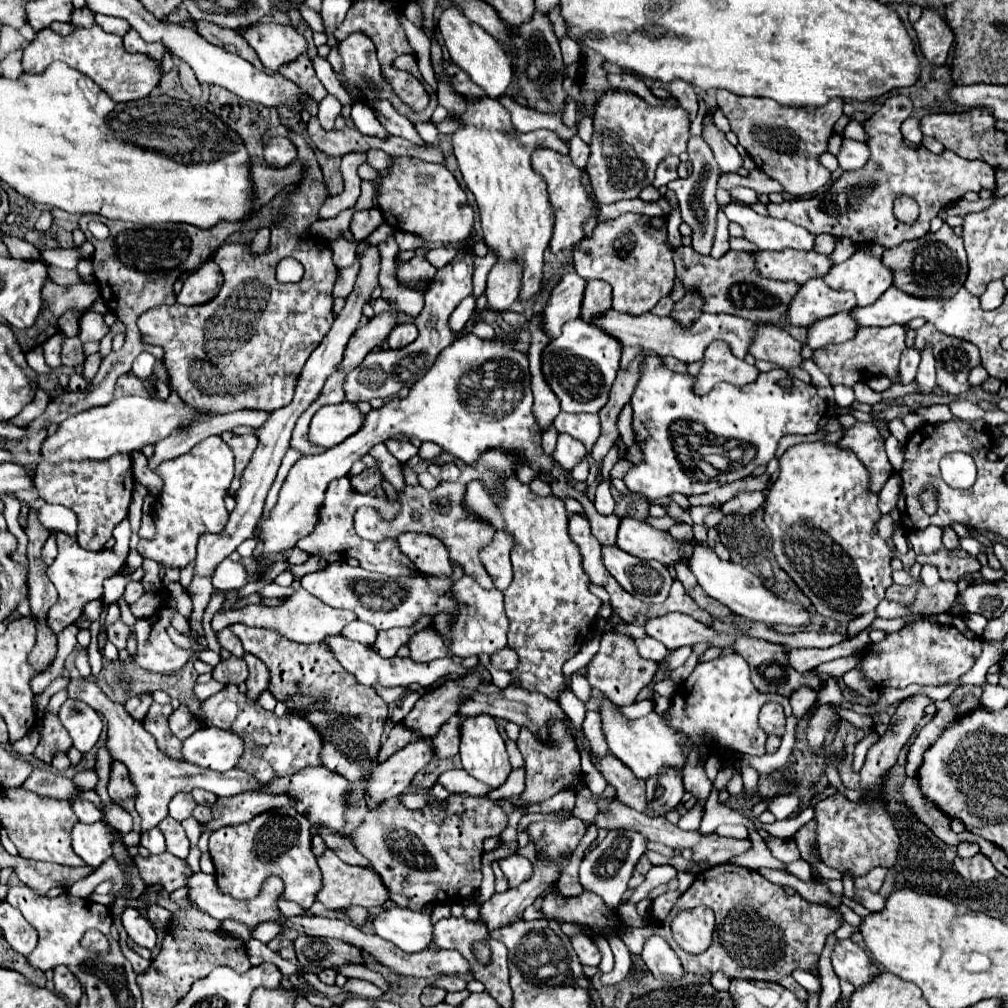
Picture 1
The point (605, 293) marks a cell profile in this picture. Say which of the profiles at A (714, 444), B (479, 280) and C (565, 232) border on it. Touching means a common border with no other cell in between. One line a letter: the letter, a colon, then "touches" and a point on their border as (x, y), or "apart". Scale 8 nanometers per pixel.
A: apart
B: apart
C: apart

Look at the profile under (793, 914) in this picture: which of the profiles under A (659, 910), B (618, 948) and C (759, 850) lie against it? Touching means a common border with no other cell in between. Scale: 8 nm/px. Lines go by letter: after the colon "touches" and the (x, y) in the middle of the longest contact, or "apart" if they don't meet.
A: touches (671, 908)
B: touches (624, 943)
C: touches (743, 866)

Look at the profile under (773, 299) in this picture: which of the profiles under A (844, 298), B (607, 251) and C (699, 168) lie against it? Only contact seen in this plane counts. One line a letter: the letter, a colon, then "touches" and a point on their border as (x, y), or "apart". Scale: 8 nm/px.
A: touches (789, 304)
B: touches (674, 263)
C: touches (699, 253)

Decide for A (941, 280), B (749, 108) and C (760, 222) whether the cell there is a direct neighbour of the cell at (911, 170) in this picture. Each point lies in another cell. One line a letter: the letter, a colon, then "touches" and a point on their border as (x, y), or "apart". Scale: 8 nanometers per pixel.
A: touches (907, 240)
B: touches (811, 194)
C: touches (792, 222)

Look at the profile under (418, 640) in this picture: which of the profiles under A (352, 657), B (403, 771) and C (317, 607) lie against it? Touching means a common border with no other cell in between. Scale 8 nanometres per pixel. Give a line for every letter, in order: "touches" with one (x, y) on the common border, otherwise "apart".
A: touches (426, 661)
B: apart
C: apart

